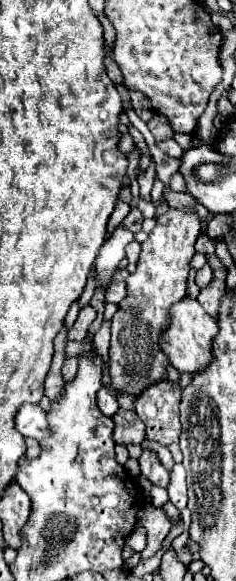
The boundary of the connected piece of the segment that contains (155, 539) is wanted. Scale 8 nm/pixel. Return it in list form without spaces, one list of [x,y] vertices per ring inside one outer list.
[[[147,503],[139,513],[139,523],[147,529],[147,547],[141,551],[141,559],[153,557],[171,529],[171,521],[163,513],[163,509],[157,509],[151,503]]]

